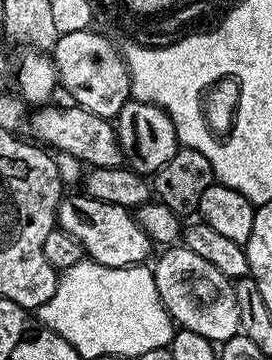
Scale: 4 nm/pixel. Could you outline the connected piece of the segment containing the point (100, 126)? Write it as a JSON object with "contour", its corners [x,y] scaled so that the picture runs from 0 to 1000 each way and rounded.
{"contour":[[[158,292],[110,311],[107,328],[118,347],[110,383],[132,400],[154,403],[191,422],[221,419],[261,428],[324,467],[456,461],[460,444],[423,378],[412,333],[379,331],[357,314],[327,314],[327,303],[309,297],[188,294]]]}

